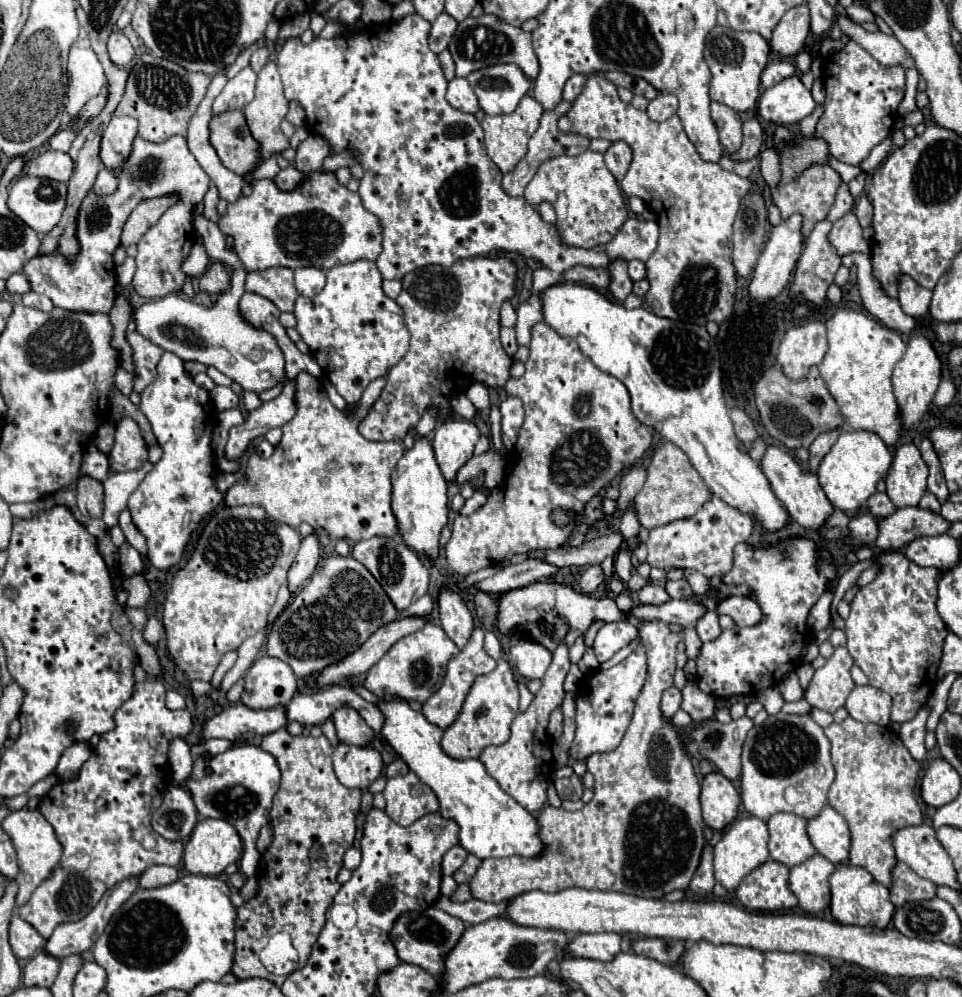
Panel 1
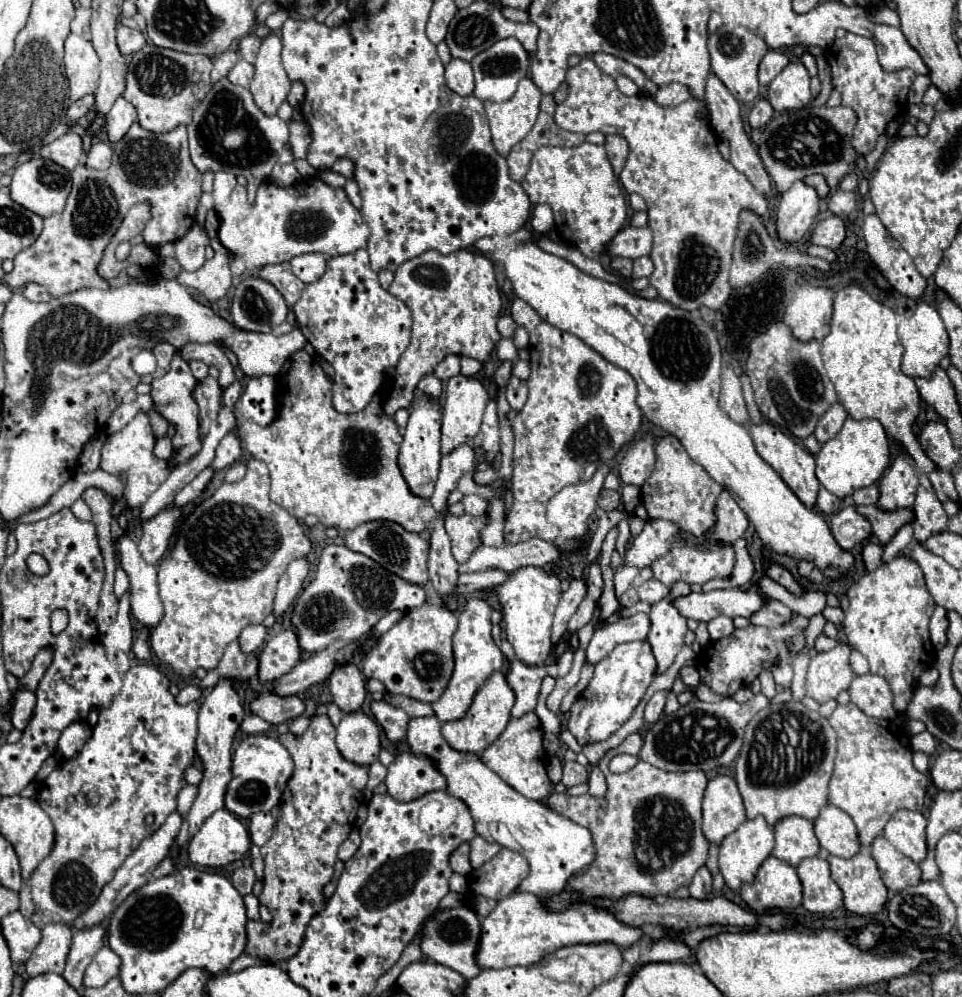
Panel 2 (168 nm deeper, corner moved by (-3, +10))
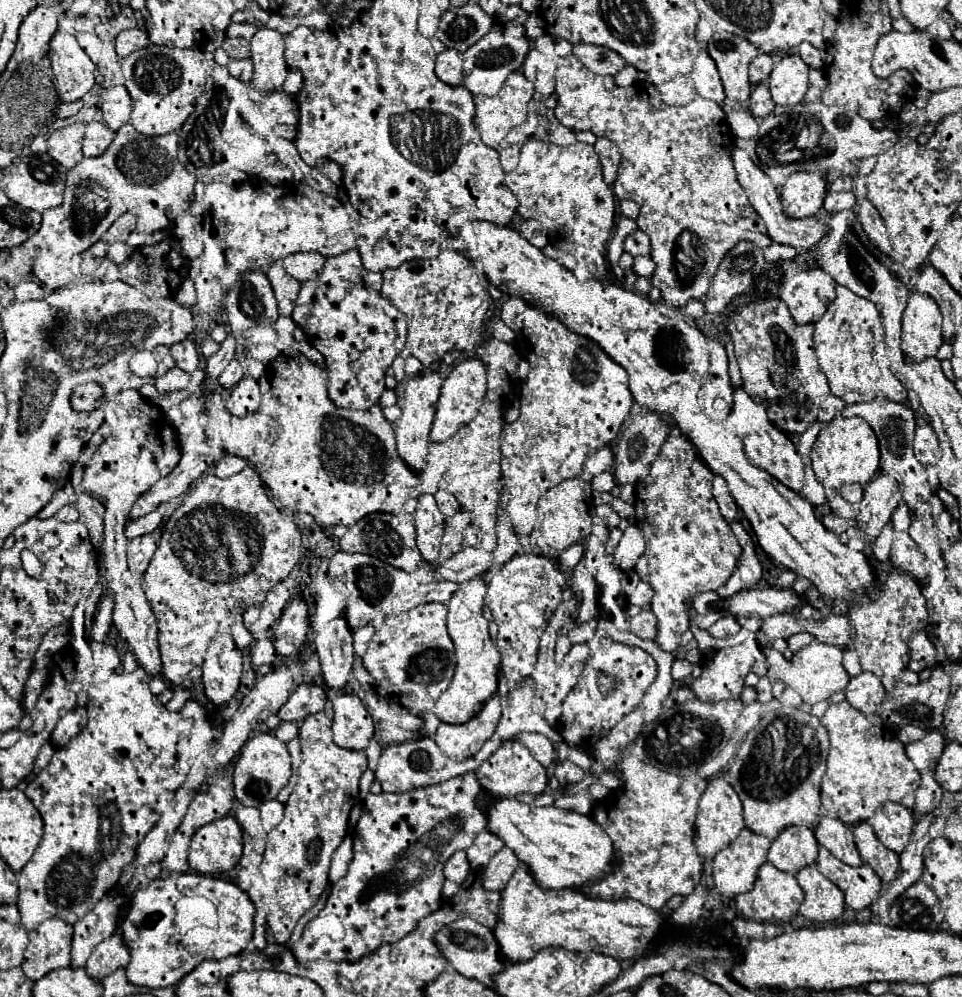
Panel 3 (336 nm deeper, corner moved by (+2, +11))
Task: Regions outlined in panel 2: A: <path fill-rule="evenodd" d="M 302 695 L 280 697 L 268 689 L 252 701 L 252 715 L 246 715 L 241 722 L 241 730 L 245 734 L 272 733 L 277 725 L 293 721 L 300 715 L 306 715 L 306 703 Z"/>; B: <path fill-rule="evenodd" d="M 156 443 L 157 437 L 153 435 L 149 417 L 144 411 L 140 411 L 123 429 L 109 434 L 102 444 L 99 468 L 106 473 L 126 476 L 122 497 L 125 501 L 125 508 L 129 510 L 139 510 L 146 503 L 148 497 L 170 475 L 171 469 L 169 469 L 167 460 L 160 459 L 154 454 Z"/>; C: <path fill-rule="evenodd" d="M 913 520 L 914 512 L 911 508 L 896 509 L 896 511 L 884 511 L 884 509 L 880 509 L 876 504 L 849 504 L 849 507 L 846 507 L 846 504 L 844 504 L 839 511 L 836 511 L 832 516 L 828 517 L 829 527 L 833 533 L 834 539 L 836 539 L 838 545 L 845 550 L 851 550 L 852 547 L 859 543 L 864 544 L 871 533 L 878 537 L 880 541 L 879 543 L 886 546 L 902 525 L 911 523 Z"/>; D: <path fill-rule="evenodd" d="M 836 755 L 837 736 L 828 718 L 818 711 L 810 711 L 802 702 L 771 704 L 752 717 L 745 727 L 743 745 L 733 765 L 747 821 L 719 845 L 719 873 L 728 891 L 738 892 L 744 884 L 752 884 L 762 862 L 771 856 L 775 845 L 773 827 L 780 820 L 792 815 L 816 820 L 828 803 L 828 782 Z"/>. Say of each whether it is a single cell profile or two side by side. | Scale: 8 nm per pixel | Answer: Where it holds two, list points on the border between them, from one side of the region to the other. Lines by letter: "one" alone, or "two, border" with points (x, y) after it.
A: two, border (252, 714), (261, 716), (274, 727)
B: one
C: two, border (854, 505), (853, 507), (867, 521), (872, 532)
D: two, border (747, 819), (760, 815), (772, 828)

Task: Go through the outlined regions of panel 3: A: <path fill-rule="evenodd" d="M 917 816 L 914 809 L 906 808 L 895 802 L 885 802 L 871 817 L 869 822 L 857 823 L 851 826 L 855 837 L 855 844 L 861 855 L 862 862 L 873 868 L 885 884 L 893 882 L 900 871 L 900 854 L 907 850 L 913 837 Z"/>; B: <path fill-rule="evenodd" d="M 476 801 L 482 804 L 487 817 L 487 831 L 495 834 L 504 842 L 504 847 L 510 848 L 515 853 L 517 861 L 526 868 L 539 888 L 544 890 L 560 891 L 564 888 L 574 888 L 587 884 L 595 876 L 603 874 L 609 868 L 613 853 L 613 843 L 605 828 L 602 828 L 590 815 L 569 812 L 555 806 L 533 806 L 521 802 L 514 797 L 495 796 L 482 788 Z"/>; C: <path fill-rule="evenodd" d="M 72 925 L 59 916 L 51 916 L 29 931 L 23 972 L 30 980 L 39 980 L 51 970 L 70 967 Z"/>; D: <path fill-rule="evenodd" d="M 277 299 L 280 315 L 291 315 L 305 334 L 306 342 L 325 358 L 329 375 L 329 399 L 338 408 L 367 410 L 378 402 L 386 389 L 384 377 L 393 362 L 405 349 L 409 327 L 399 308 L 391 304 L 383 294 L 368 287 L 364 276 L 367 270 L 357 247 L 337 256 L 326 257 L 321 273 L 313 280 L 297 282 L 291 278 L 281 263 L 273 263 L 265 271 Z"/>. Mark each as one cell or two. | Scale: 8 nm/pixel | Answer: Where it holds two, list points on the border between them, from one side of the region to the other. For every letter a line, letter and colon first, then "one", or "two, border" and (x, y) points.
A: two, border (869, 821), (878, 839), (886, 847), (899, 855)
B: one
C: one
D: two, border (300, 283), (294, 299), (290, 314)

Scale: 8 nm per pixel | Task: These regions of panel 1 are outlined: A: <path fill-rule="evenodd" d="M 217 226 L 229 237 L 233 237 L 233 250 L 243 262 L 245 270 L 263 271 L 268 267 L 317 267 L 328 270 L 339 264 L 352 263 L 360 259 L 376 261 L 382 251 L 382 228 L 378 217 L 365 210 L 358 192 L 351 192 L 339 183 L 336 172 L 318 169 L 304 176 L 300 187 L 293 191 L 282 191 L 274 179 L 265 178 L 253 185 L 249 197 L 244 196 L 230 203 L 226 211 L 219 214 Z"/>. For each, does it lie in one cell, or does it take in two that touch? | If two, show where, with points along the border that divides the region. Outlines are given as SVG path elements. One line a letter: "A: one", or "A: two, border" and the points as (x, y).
A: one

